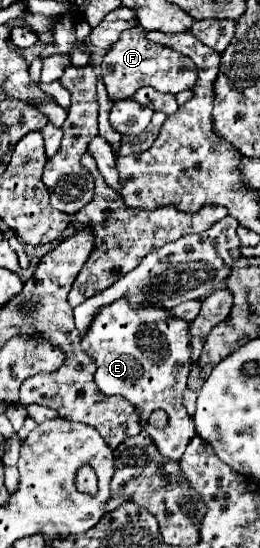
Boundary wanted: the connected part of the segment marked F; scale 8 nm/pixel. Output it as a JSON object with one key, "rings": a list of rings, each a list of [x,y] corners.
{"rings":[[[135,25],[133,29],[121,33],[119,41],[107,51],[101,63],[101,79],[105,83],[107,95],[111,101],[121,101],[133,97],[133,93],[145,85],[161,91],[161,93],[179,93],[191,89],[197,81],[197,71],[189,57],[161,45],[153,43],[145,37],[145,29]]]}

